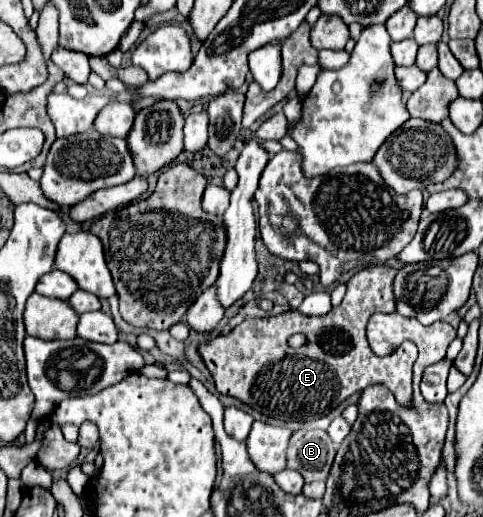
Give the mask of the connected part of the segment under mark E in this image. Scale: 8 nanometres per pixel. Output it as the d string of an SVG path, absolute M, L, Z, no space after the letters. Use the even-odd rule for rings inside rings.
M368 266L354 272L346 286L346 296L338 308L332 308L326 316L302 316L294 310L288 310L278 316L270 318L256 318L244 320L228 334L220 334L212 340L206 340L198 346L198 352L210 370L216 390L224 396L234 396L244 404L252 406L254 410L288 420L316 420L330 410L334 410L342 400L348 396L362 392L372 384L384 384L394 396L398 398L401 406L411 406L412 401L412 364L418 358L416 344L402 344L396 354L390 356L376 356L366 340L366 322L374 312L394 312L394 294L392 294L392 280L396 276L394 268L388 266ZM292 334L306 334L306 344L300 348L288 346L288 338Z

